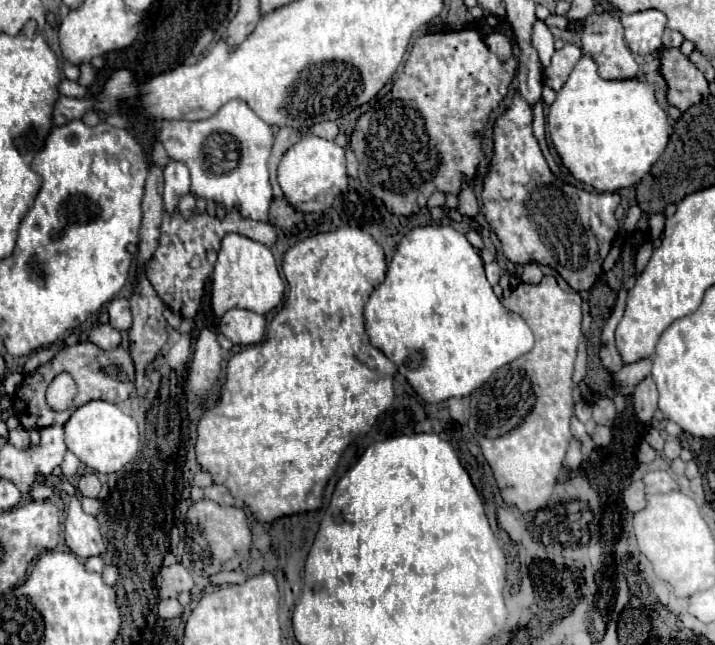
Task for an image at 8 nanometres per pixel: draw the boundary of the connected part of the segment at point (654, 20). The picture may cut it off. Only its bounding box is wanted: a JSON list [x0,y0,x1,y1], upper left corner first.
[622,9,666,53]

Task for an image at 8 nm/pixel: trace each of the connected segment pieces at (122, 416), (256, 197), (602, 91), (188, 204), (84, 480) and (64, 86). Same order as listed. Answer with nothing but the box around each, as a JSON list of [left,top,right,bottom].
[[64,401,140,473],[160,99,274,221],[548,55,668,191],[178,193,196,219],[78,473,102,497],[58,79,88,98]]

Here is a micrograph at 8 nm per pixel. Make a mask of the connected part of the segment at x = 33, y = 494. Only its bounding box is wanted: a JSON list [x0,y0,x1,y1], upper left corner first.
[22,483,54,501]

